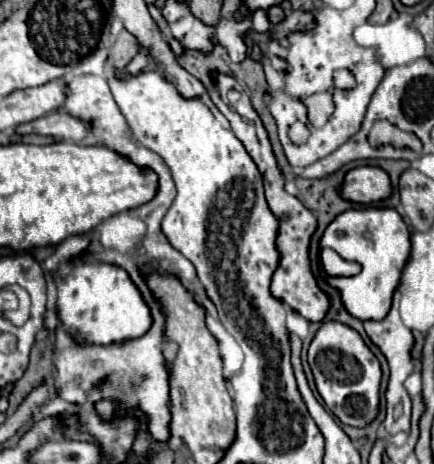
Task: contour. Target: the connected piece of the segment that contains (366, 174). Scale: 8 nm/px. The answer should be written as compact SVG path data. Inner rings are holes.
M356 167L346 173L342 197L356 203L376 203L392 195L392 183L386 171L380 167Z

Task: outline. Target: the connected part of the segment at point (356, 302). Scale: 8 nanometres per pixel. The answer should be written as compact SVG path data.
M350 209L340 213L324 231L322 247L334 249L346 261L356 261L362 269L354 277L336 277L332 287L342 293L342 301L350 315L366 319L384 319L392 305L392 295L400 283L402 269L410 257L410 231L396 209Z

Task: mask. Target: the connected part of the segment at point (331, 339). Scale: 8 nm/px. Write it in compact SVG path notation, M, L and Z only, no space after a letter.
M326 321L318 329L308 349L308 363L312 367L318 393L326 401L326 407L344 425L366 427L378 417L382 369L380 369L380 361L368 349L368 345L364 343L358 331L338 321Z

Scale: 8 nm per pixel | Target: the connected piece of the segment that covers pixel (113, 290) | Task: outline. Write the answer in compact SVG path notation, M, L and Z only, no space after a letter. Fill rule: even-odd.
M78 259L72 263L72 269L66 277L62 277L58 271L52 271L52 279L58 291L58 301L54 307L58 329L72 339L80 337L82 341L94 345L126 343L142 337L152 325L150 307L144 303L142 293L132 283L130 275L114 263Z

